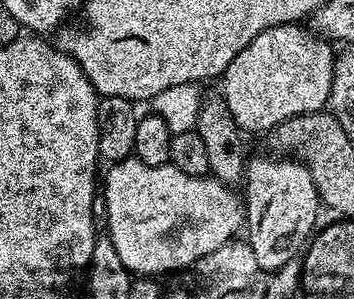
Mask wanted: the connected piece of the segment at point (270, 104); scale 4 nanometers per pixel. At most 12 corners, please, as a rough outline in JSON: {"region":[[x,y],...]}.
{"region":[[294,23],[264,30],[221,75],[240,131],[328,105],[336,60]]}

